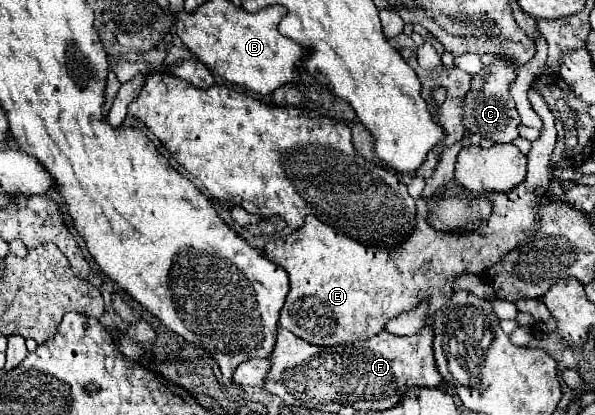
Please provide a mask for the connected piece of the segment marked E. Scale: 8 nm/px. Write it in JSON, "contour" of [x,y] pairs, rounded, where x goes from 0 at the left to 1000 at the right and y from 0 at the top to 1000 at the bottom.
{"contour":[[[891,210],[891,248],[894,263],[911,282],[914,311],[908,335],[892,345],[892,359],[886,373],[884,436],[861,455],[857,465],[827,465],[817,470],[827,484],[830,513],[824,528],[810,533],[810,542],[793,557],[793,561],[746,561],[733,557],[716,537],[719,518],[719,484],[723,480],[703,480],[703,504],[699,504],[699,547],[682,571],[666,600],[645,600],[645,595],[629,595],[629,590],[612,590],[598,576],[582,571],[578,561],[551,547],[548,537],[534,533],[531,523],[518,518],[511,547],[491,557],[481,571],[471,571],[464,581],[454,581],[444,600],[447,619],[481,648],[487,667],[487,706],[481,716],[481,730],[471,754],[471,788],[491,798],[504,817],[524,827],[524,831],[541,831],[541,836],[561,836],[575,827],[595,827],[605,817],[629,812],[645,793],[645,778],[699,745],[713,720],[719,720],[719,749],[716,769],[726,769],[729,754],[736,754],[746,730],[756,725],[763,696],[760,682],[773,658],[810,658],[817,643],[827,643],[847,610],[864,600],[874,581],[891,571],[904,552],[901,518],[904,508],[894,499],[901,494],[901,460],[921,451],[921,427],[924,427],[924,373],[931,364],[934,345],[934,311],[931,311],[931,277],[921,263],[918,243],[908,234],[901,210]]]}

